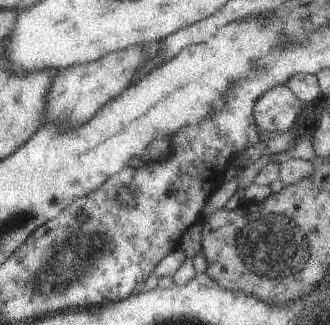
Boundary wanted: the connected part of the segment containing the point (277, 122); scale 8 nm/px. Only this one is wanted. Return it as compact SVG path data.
M286 84L267 89L253 105L256 126L261 131L286 132L296 125L298 113L304 104L286 87Z

